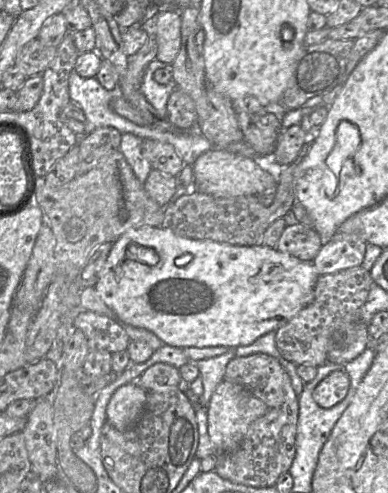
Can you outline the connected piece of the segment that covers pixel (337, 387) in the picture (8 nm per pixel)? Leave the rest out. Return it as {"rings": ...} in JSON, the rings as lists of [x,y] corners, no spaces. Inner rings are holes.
{"rings":[[[344,369],[335,370],[317,385],[313,398],[321,408],[329,409],[346,397],[349,387],[350,379],[347,372]]]}

